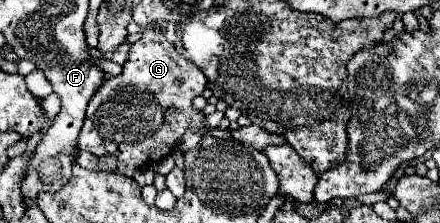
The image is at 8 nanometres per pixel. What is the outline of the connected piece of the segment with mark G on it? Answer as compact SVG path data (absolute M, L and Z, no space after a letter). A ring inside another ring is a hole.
M149 22L143 36L131 44L123 72L107 78L97 94L93 94L81 128L79 146L95 156L117 156L119 174L133 176L137 168L169 156L185 130L205 128L203 112L193 112L191 106L193 98L199 96L205 86L207 78L201 70L185 60L165 38L165 22Z

